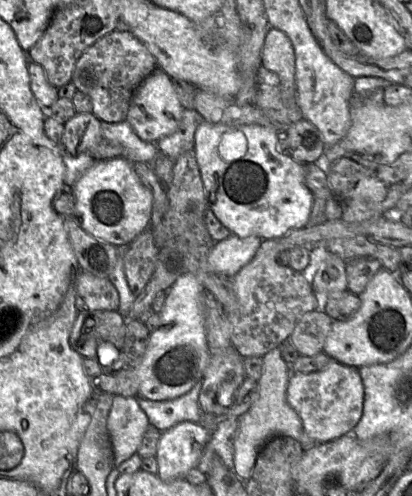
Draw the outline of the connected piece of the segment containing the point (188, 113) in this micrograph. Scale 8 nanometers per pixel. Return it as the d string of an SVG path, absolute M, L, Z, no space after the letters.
M184 109L177 130L173 134L158 140L155 143L157 148L173 161L184 152L193 150L195 147L195 131L202 120L201 115L195 110Z

